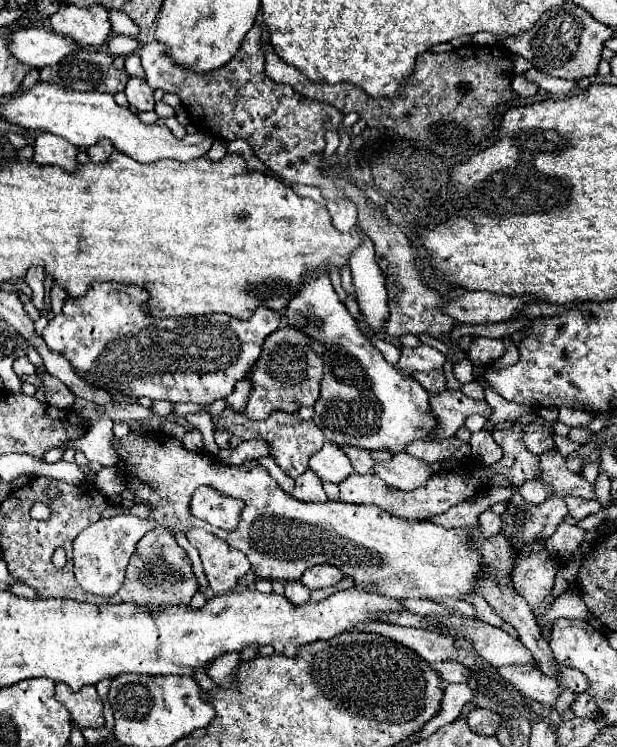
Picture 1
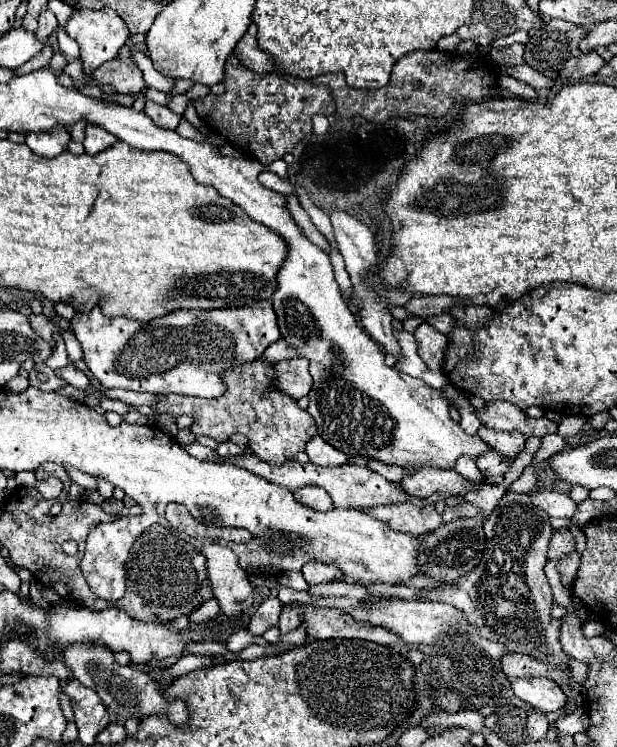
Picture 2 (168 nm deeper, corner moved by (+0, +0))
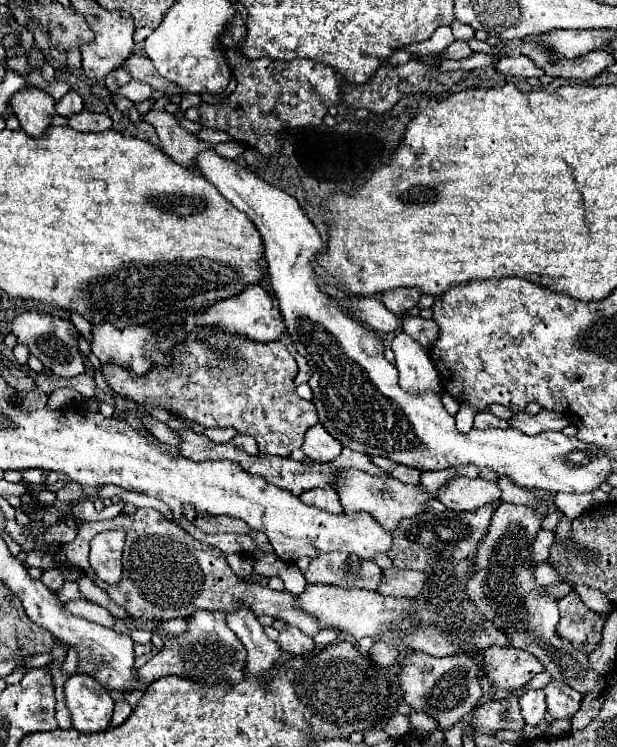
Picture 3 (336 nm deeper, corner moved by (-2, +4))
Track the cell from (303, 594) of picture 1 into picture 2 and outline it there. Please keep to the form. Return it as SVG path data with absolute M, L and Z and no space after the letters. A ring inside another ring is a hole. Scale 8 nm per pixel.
M282 607L280 623L278 623L280 635L286 635L286 633L298 629L298 627L300 627L300 613L294 607Z

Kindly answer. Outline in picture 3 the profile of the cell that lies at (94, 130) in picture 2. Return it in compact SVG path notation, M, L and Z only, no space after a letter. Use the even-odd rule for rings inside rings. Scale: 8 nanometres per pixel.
M82 111L76 115L70 115L68 125L76 131L88 131L88 133L102 133L112 129L112 121L104 113L92 113L92 111Z

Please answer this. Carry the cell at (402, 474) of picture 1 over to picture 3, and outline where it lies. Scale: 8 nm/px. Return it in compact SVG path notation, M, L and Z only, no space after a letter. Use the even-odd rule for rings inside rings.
M454 475L438 493L440 501L454 511L472 511L486 503L500 501L500 489L496 481L488 479L468 479Z

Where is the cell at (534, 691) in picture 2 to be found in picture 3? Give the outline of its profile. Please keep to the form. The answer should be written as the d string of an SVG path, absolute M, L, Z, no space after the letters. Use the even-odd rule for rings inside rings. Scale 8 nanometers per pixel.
M556 681L548 683L544 687L544 695L548 703L548 713L554 719L570 719L580 709L582 695L572 687L568 687L566 683L556 683Z

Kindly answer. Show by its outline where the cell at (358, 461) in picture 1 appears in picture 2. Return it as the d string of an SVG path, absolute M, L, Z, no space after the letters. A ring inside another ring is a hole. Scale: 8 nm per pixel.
M364 459L364 465L370 467L372 471L376 471L378 475L382 475L384 479L392 481L392 483L398 483L398 481L402 481L406 475L410 475L408 469L402 469L402 467L396 467L396 465L386 465L386 463L376 461L376 459Z

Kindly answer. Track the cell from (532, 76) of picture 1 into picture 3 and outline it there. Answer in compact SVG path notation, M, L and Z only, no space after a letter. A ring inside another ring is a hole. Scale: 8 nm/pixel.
M518 55L518 57L500 57L496 63L496 69L504 75L512 75L512 77L542 77L544 71L540 67L536 67L528 57Z

